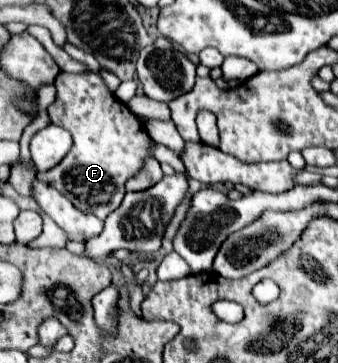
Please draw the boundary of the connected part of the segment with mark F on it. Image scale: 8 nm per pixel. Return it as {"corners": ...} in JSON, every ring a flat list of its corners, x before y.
{"corners":[[62,71,54,85,58,95,48,107,50,123,70,131,74,145,54,169,38,173,38,181,58,189,78,209,118,209,126,195,126,181,132,179,144,165,144,159,152,155,152,137,128,105,116,99,98,73,74,75]]}

